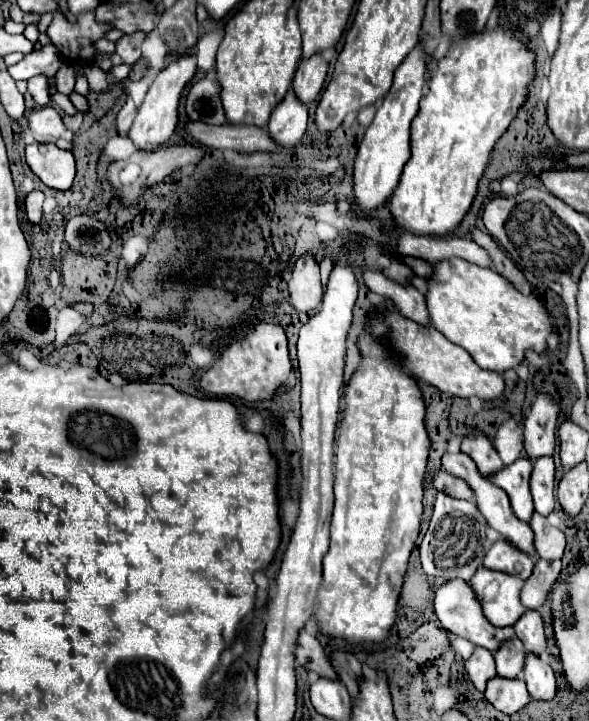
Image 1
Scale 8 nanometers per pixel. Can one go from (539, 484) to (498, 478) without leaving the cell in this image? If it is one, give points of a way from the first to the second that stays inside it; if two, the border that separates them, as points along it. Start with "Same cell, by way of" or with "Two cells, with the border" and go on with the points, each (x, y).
Two cells, with the border (533, 462), (533, 471), (529, 482), (529, 488), (533, 497), (533, 506), (535, 512)

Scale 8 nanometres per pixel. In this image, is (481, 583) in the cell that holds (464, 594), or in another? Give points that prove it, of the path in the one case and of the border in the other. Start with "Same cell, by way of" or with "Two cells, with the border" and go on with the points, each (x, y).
Two cells, with the border (469, 582), (472, 589), (476, 592), (478, 599), (482, 602), (483, 612), (488, 621), (496, 627), (513, 626)

